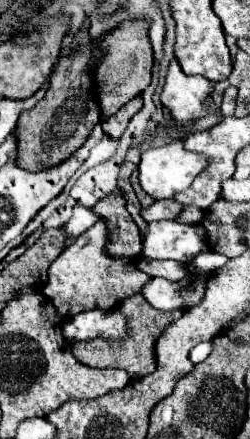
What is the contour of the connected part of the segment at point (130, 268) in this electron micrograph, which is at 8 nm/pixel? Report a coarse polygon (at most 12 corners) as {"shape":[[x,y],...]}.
{"shape":[[99,221],[53,261],[43,287],[63,319],[113,311],[153,279],[111,257]]}

